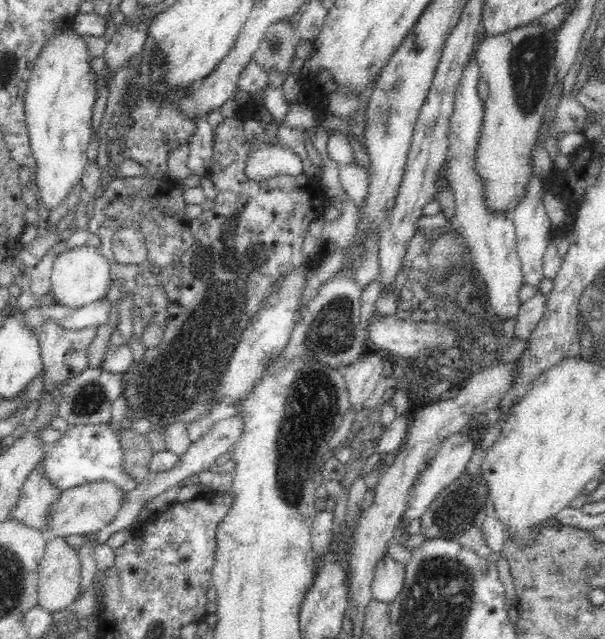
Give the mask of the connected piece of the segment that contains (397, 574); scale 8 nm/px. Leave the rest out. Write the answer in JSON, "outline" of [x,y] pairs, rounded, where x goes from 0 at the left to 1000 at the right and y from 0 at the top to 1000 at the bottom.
{"outline":[[[641,870],[631,872],[623,879],[613,914],[615,936],[646,944],[664,926],[668,908],[668,883]]]}

